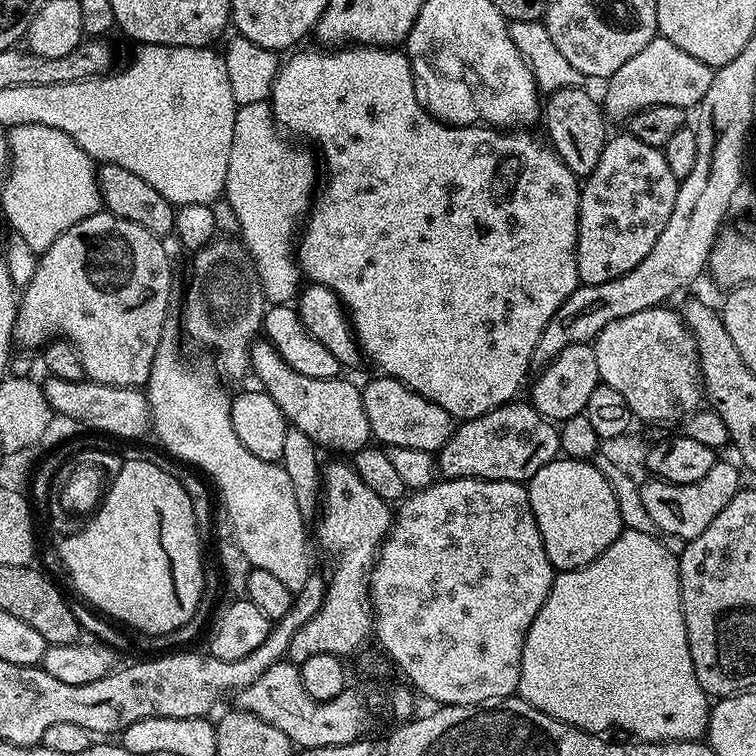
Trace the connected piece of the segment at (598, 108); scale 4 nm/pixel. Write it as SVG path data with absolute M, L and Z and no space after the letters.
M579 86L549 92L542 104L542 125L548 131L547 143L577 178L587 178L594 166L598 166L598 158L602 158L602 150L610 139L601 101L597 97L595 100L585 88Z

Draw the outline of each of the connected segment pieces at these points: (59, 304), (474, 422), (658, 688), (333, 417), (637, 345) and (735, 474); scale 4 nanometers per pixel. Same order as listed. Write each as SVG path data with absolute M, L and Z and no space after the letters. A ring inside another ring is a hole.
M106 210L90 214L90 218L82 218L66 234L54 238L54 246L50 250L39 253L34 270L34 278L19 293L18 307L14 312L14 323L12 335L15 343L24 348L36 348L57 339L69 340L76 347L76 353L80 355L80 361L84 367L84 375L89 381L96 381L100 384L108 384L110 387L128 387L143 389L150 378L150 370L154 366L154 354L160 345L160 339L164 333L165 324L169 323L168 299L172 296L172 264L168 261L168 252L164 249L165 241L161 237L150 234L150 230L142 230L138 222L126 222L126 218L118 218Z
M509 402L478 418L457 423L452 429L452 436L446 442L446 446L442 446L439 452L435 453L439 475L449 480L461 480L469 476L475 480L501 480L519 484L534 478L534 474L538 474L542 466L557 459L561 455L559 427L542 414L538 414L531 403L516 403Z
M624 528L610 546L594 562L582 566L578 570L569 572L556 572L552 578L552 589L530 630L526 634L526 642L522 646L522 662L520 663L519 699L525 700L530 706L542 710L550 718L558 718L558 722L566 722L583 732L593 734L607 733L607 728L613 724L624 732L629 732L629 737L640 742L671 742L673 740L705 739L708 731L708 713L710 711L710 697L702 690L698 678L694 674L694 662L690 658L690 646L686 638L686 622L682 614L680 601L680 565L677 557L662 546L662 542L650 534L638 534L638 530Z
M263 338L253 343L251 354L250 368L254 376L256 372L260 379L259 387L270 398L274 398L274 402L278 402L278 410L282 410L284 419L291 427L302 430L302 434L306 434L306 438L313 440L321 449L333 448L336 454L355 454L360 448L369 447L372 431L370 422L366 422L366 410L362 406L359 387L355 388L345 378L306 378L306 374L290 370L274 346Z
M661 306L638 310L638 314L629 314L627 318L618 318L618 322L610 322L610 326L599 332L594 347L598 358L600 383L614 386L614 390L618 390L622 398L626 398L626 406L630 406L637 421L645 420L648 424L672 424L675 420L683 421L701 407L700 351L695 336L684 325L677 311L674 313L668 306Z
M724 458L717 459L706 478L689 484L675 484L655 478L643 481L640 484L642 502L646 505L650 518L654 518L654 522L660 527L660 531L678 534L678 538L686 541L698 538L698 534L702 534L702 530L706 530L706 526L710 526L710 522L714 522L714 518L722 514L722 510L726 510L726 502L730 502L730 498L734 498L742 487L741 469L733 464Z

